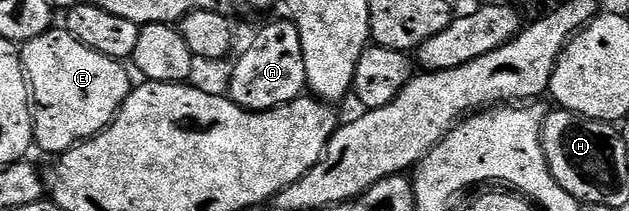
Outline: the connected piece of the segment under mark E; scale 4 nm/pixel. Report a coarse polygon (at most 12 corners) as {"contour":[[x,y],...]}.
{"contour":[[68,29],[20,44],[33,141],[52,157],[104,131],[130,68]]}

